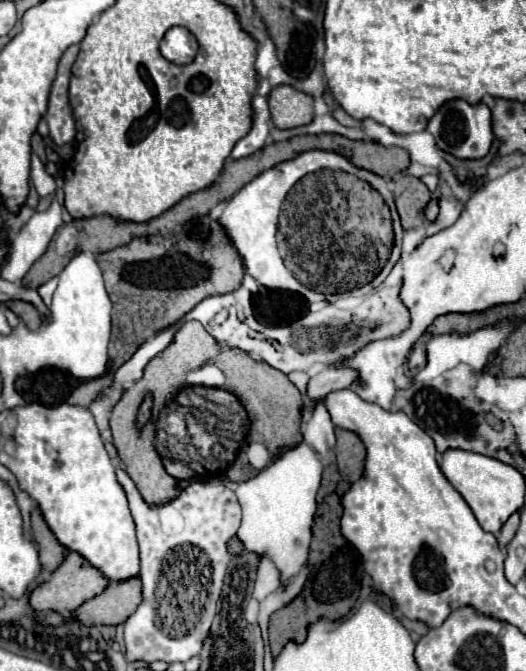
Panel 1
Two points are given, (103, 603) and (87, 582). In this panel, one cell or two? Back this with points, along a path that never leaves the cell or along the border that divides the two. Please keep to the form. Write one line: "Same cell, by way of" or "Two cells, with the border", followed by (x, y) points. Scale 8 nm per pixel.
Two cells, with the border (73, 614), (84, 602), (104, 592), (108, 587), (109, 581)

